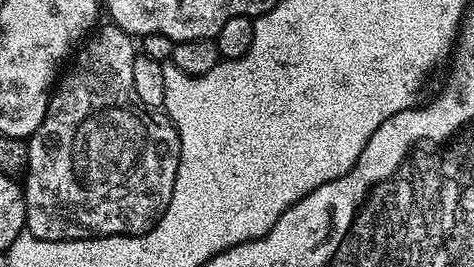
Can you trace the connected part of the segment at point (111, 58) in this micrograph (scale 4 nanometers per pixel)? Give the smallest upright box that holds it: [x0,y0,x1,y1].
[25,25,179,242]

